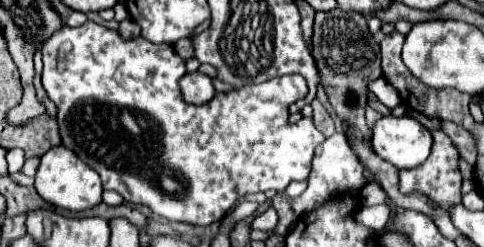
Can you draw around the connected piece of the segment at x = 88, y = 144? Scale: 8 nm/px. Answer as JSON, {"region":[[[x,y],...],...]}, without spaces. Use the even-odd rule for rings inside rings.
{"region":[[[87,21],[81,27],[69,27],[63,25],[61,29],[57,29],[45,43],[42,48],[43,70],[41,74],[42,85],[49,95],[49,99],[57,105],[59,113],[57,113],[57,123],[59,123],[59,133],[61,133],[61,145],[67,145],[73,153],[77,153],[79,159],[83,159],[91,169],[95,169],[99,173],[99,177],[103,179],[103,189],[113,189],[117,193],[121,193],[125,197],[127,203],[137,203],[137,205],[145,205],[151,211],[155,211],[157,215],[169,219],[169,221],[179,221],[179,223],[189,223],[189,225],[199,225],[199,227],[207,227],[215,221],[221,221],[227,211],[235,205],[235,201],[243,195],[249,193],[263,193],[267,189],[275,189],[275,191],[283,191],[291,181],[303,181],[309,175],[309,165],[311,165],[311,157],[317,145],[321,145],[321,141],[325,141],[325,137],[319,133],[319,129],[313,125],[313,119],[301,119],[299,123],[289,123],[289,105],[301,97],[305,97],[307,93],[307,85],[305,79],[301,79],[299,75],[285,75],[285,77],[275,77],[269,79],[261,85],[245,85],[241,89],[235,89],[231,93],[219,93],[219,97],[215,97],[213,101],[205,103],[205,105],[189,105],[183,101],[181,97],[181,89],[179,89],[179,79],[187,73],[185,69],[185,59],[181,59],[177,55],[177,51],[173,49],[173,45],[169,43],[151,43],[145,37],[137,37],[137,39],[129,39],[123,41],[119,37],[117,31],[107,29],[103,25],[97,25],[93,21]],[[127,111],[131,115],[131,123],[129,127],[123,123],[121,113]],[[119,159],[151,159],[151,179],[145,177],[137,177],[137,173],[129,173],[125,169],[121,169],[121,165],[117,165]]]}

